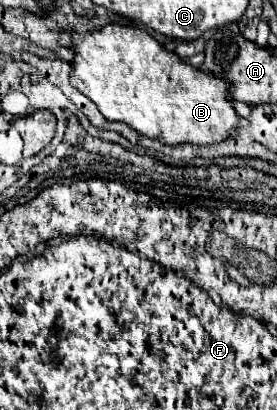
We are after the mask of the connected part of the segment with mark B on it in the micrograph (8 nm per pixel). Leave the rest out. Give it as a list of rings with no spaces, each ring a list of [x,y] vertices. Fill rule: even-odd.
[[[105,24],[105,26],[99,28],[99,30],[87,30],[85,34],[81,34],[81,32],[69,32],[69,36],[71,36],[71,46],[69,46],[69,48],[73,50],[69,82],[71,82],[71,86],[75,86],[81,94],[85,94],[85,96],[99,108],[99,112],[101,112],[107,120],[111,120],[111,122],[113,122],[113,120],[125,122],[125,124],[129,124],[133,130],[137,130],[139,134],[149,136],[149,138],[155,138],[155,140],[159,140],[159,142],[163,142],[163,144],[171,144],[171,146],[175,146],[175,144],[185,144],[185,142],[191,142],[191,144],[213,144],[213,142],[225,140],[225,138],[235,130],[235,126],[237,126],[237,122],[239,122],[239,116],[237,116],[237,112],[235,112],[233,106],[231,106],[229,84],[227,84],[225,80],[221,80],[221,78],[215,78],[215,76],[207,74],[205,70],[199,70],[199,68],[189,66],[189,64],[183,62],[175,52],[165,50],[165,48],[163,48],[153,36],[149,36],[145,30],[133,28],[133,26],[121,26],[121,24]]]

